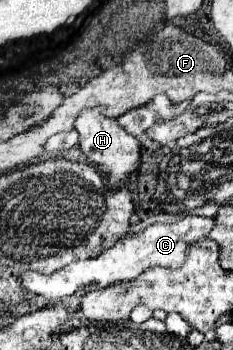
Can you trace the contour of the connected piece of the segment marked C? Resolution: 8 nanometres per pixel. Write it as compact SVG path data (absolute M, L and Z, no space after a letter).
M192 215L184 217L182 221L178 221L174 225L154 223L154 225L146 227L144 231L140 231L136 235L122 237L116 245L106 249L100 257L86 259L86 261L74 261L74 263L66 265L64 269L60 269L52 275L42 275L42 273L36 273L36 271L28 271L20 279L22 279L24 287L30 289L32 293L42 295L46 299L62 301L64 297L70 297L76 291L80 291L80 289L84 289L92 283L96 283L98 287L108 287L114 281L134 281L138 275L142 275L144 271L148 271L152 267L176 269L186 259L188 243L206 237L212 227L214 227L214 219L210 219L210 217L192 217Z

